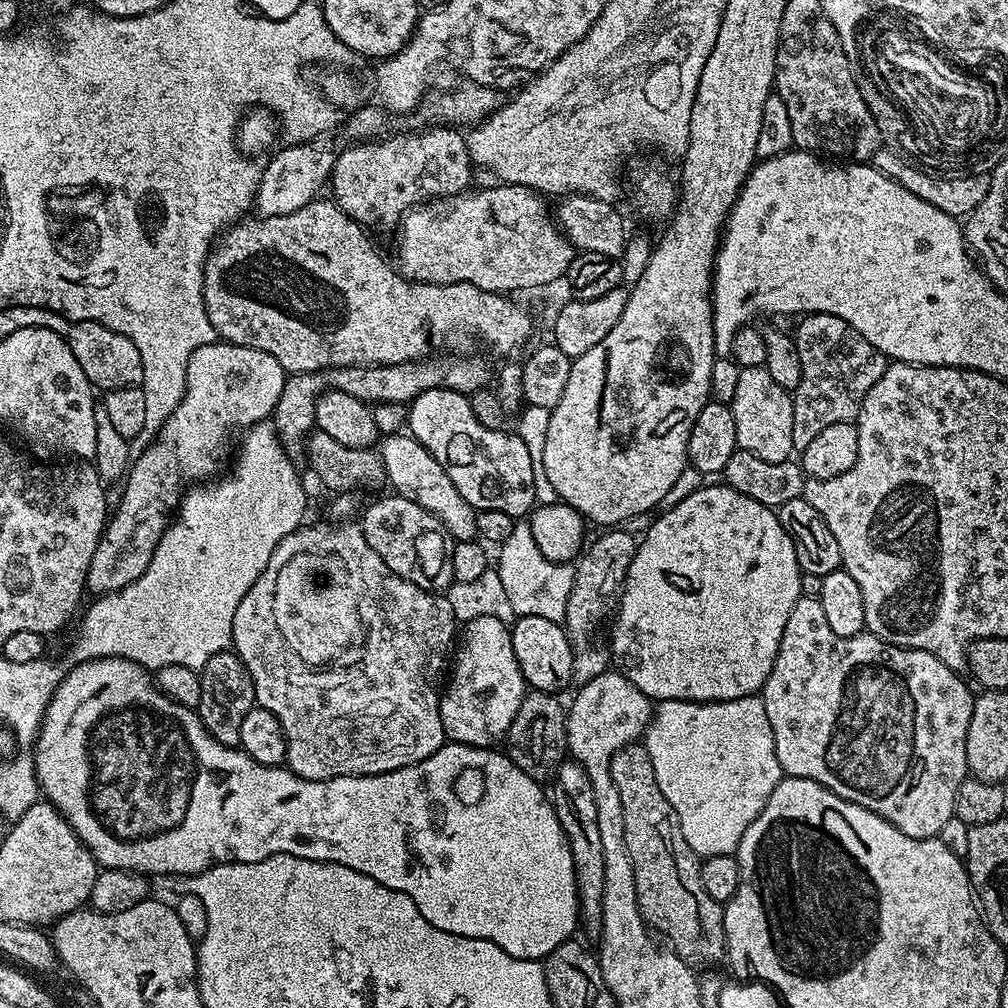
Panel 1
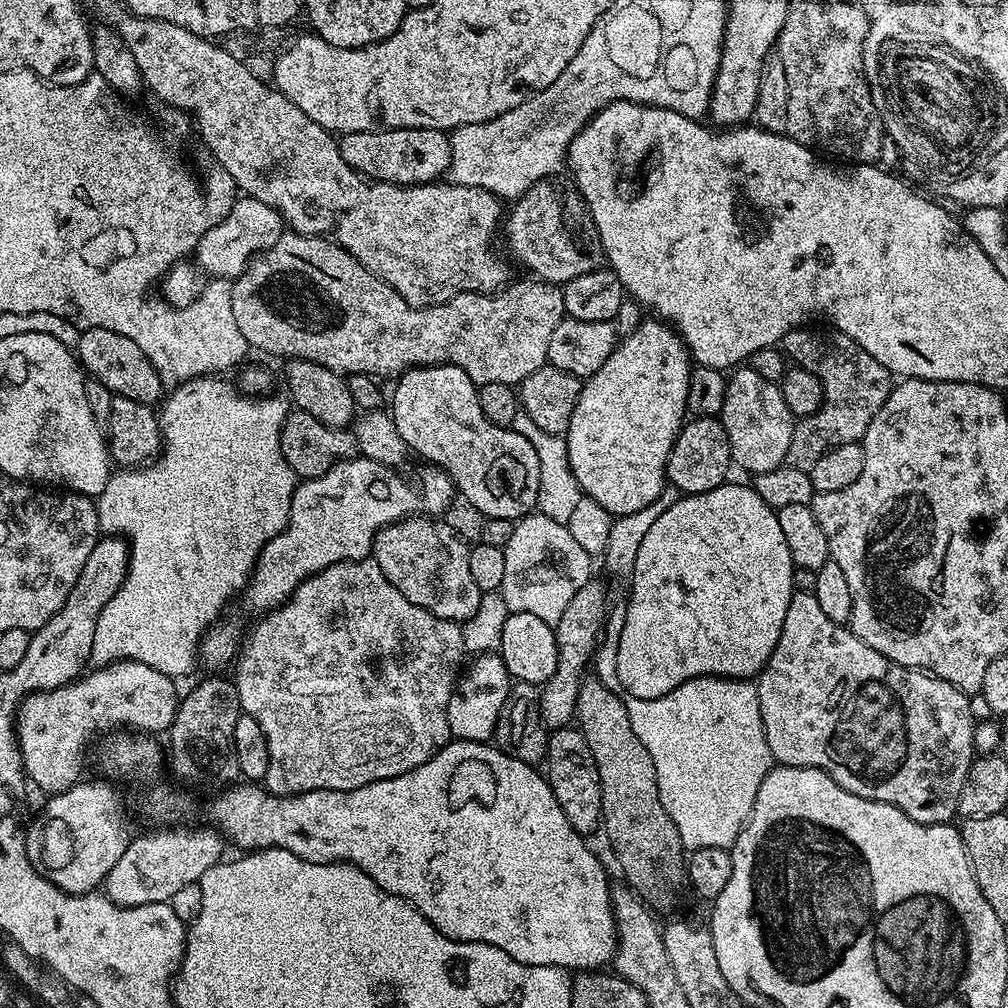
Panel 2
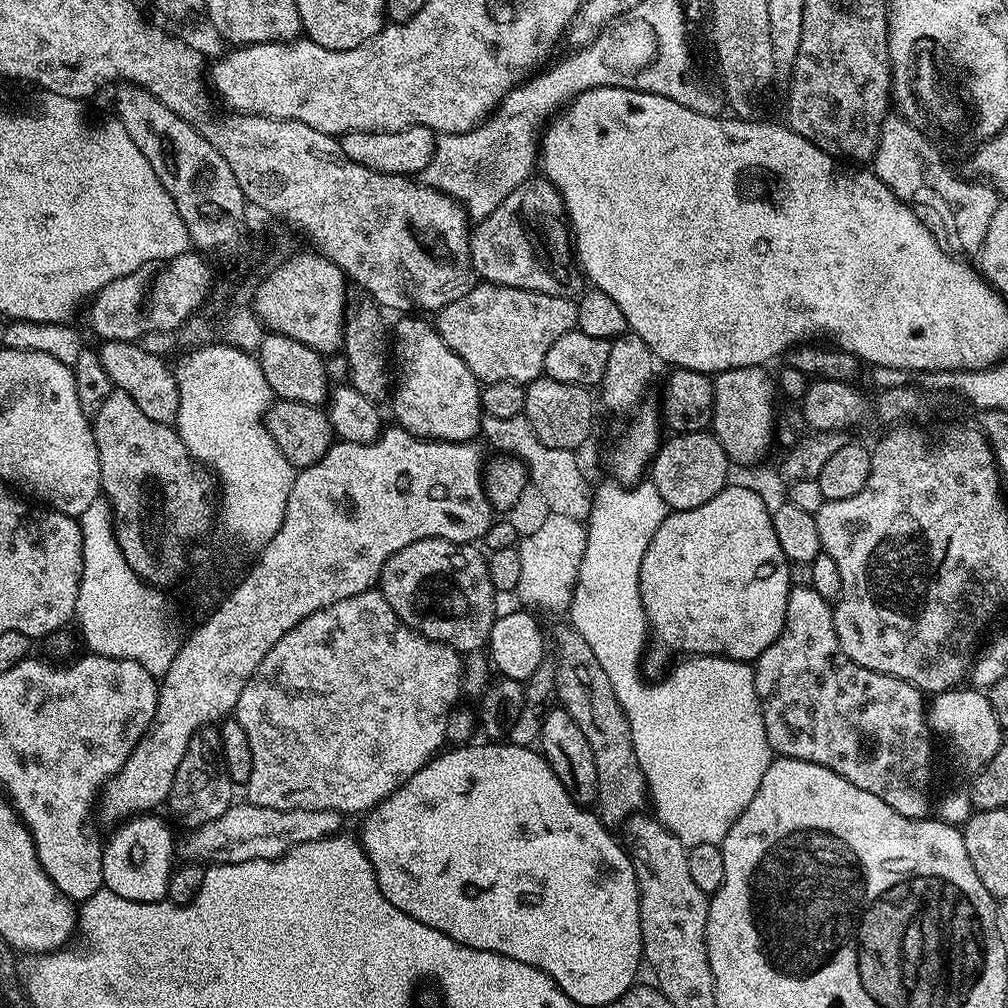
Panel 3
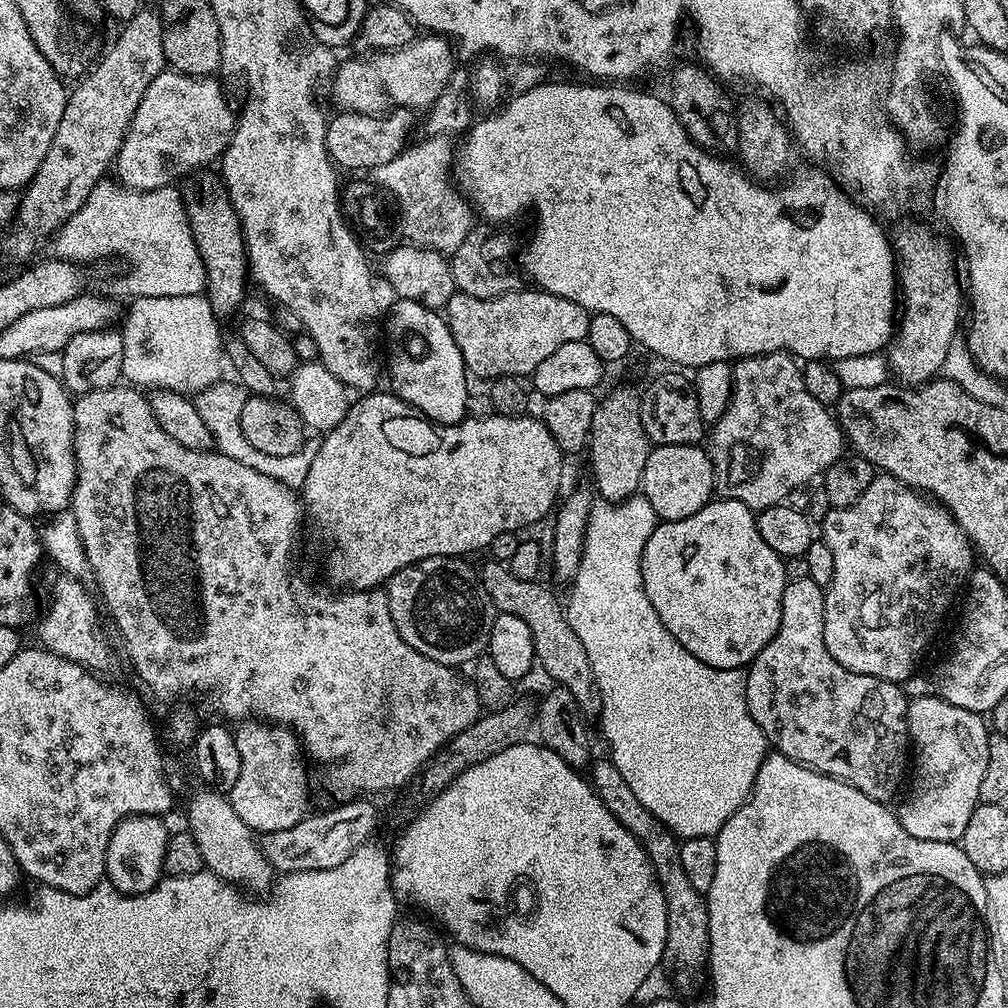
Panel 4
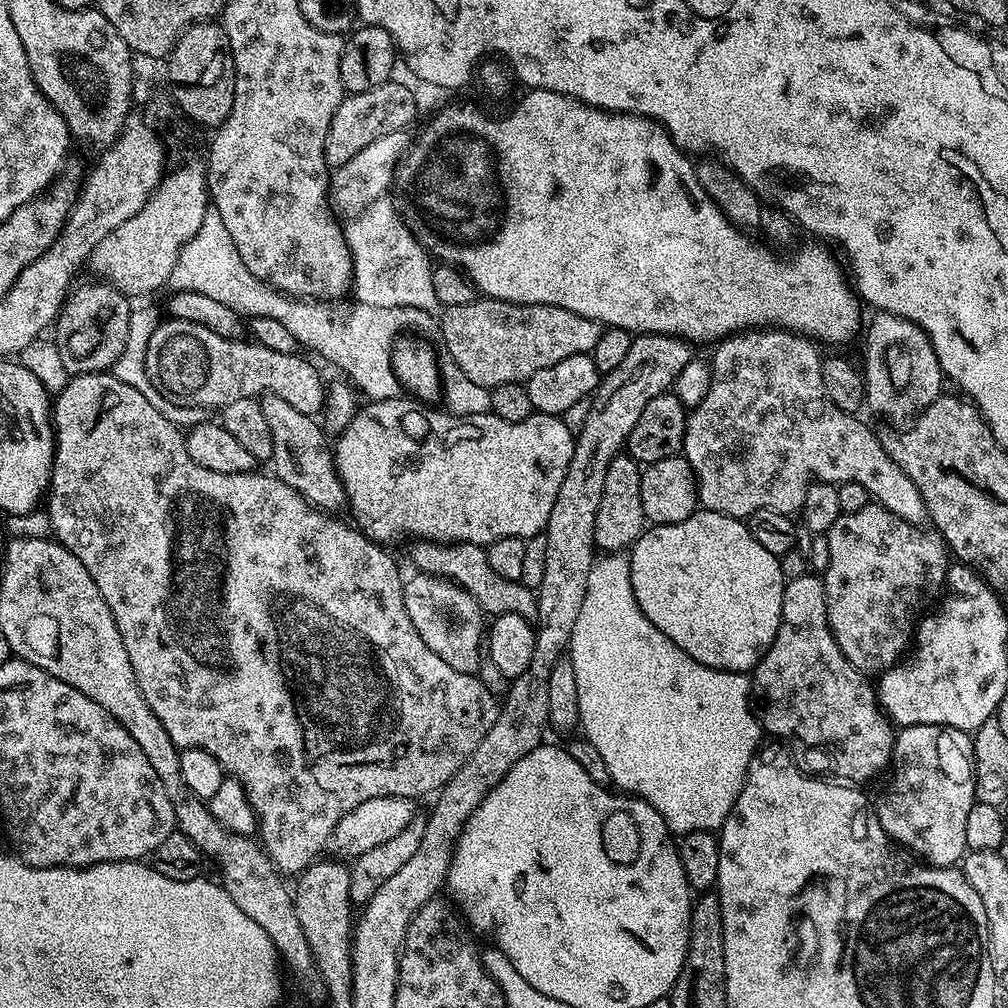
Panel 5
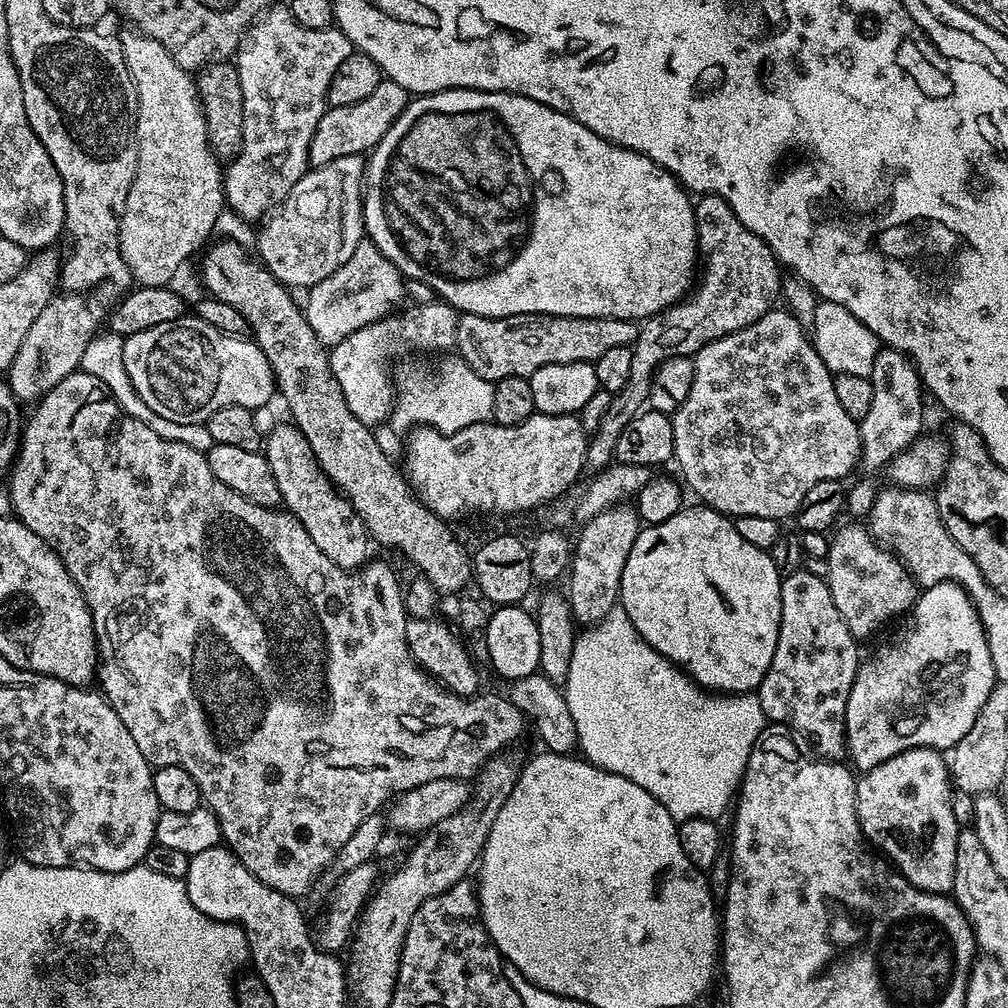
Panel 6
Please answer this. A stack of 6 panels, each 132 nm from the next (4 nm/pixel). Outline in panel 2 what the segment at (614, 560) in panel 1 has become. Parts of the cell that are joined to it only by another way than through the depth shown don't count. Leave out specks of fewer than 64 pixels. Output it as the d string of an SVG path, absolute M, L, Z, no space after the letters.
M596 578L589 579L588 584L582 586L582 590L574 594L574 598L570 598L570 606L562 610L562 618L558 618L554 625L558 666L554 666L554 674L540 688L540 721L545 728L567 728L575 721L580 684L593 663L596 649L600 647L609 611L608 592Z

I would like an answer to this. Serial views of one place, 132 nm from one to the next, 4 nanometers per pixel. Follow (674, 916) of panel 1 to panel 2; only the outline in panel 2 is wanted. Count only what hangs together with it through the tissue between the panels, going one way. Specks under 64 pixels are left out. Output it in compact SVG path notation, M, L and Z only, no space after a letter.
M595 674L585 675L578 692L575 723L594 754L594 766L598 766L598 782L602 790L602 832L608 835L608 844L616 851L616 860L624 871L623 879L649 905L668 908L672 904L672 888L683 885L686 880L686 849L678 838L678 826L666 814L662 798L658 794L658 782L654 770L654 758L638 742L638 734L630 726L630 714L625 697L620 692L611 692Z

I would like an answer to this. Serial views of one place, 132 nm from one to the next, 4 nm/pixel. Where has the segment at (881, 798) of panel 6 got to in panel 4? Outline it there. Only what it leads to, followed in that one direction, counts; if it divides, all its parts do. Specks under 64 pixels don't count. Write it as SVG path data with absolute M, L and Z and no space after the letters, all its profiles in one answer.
M913 696L908 701L908 739L914 753L914 763L910 768L910 784L912 789L903 797L904 805L898 808L898 815L906 834L914 834L914 838L922 838L930 842L959 842L964 837L966 826L970 822L970 814L974 814L980 803L980 787L982 774L986 770L986 754L988 753L989 725L979 712L962 710L962 706L954 706L954 702L946 702L937 696Z

